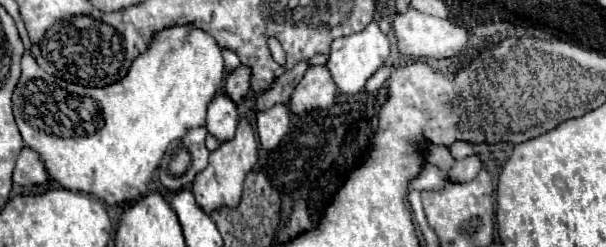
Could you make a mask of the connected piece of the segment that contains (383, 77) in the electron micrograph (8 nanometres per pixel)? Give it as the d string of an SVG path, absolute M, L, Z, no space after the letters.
M384 64L384 66L382 66L382 68L380 68L380 70L378 70L378 72L376 72L376 74L374 74L370 80L368 80L366 90L374 94L374 92L376 92L376 90L378 90L378 88L380 88L380 86L382 86L382 84L384 84L388 78L390 78L392 70L394 70L394 66L392 66L392 64Z

